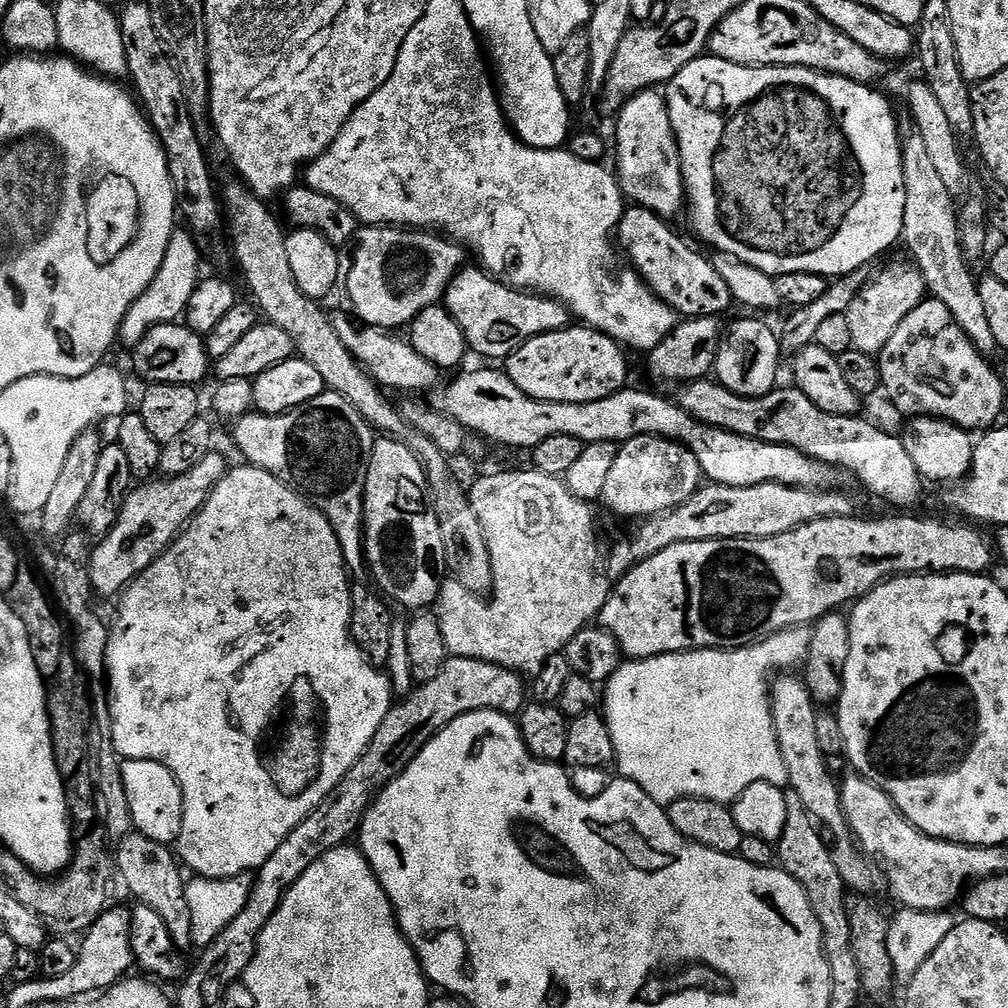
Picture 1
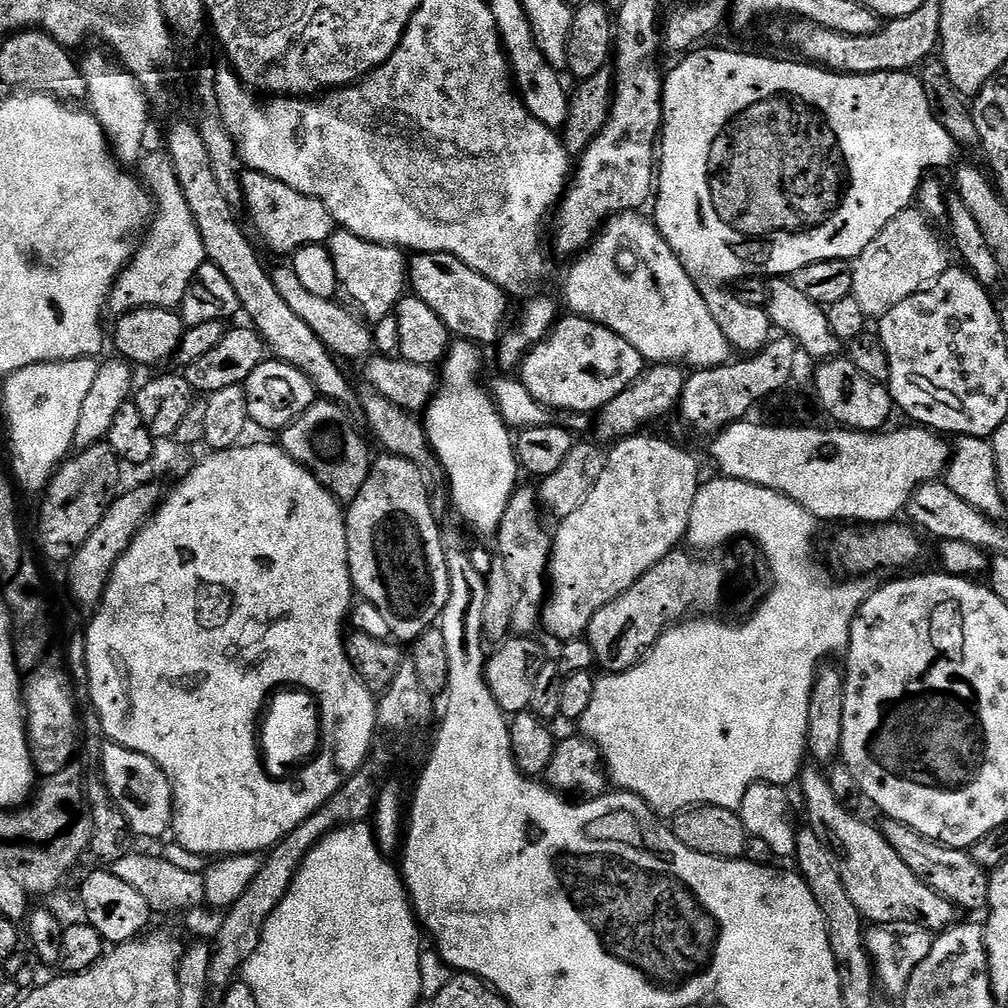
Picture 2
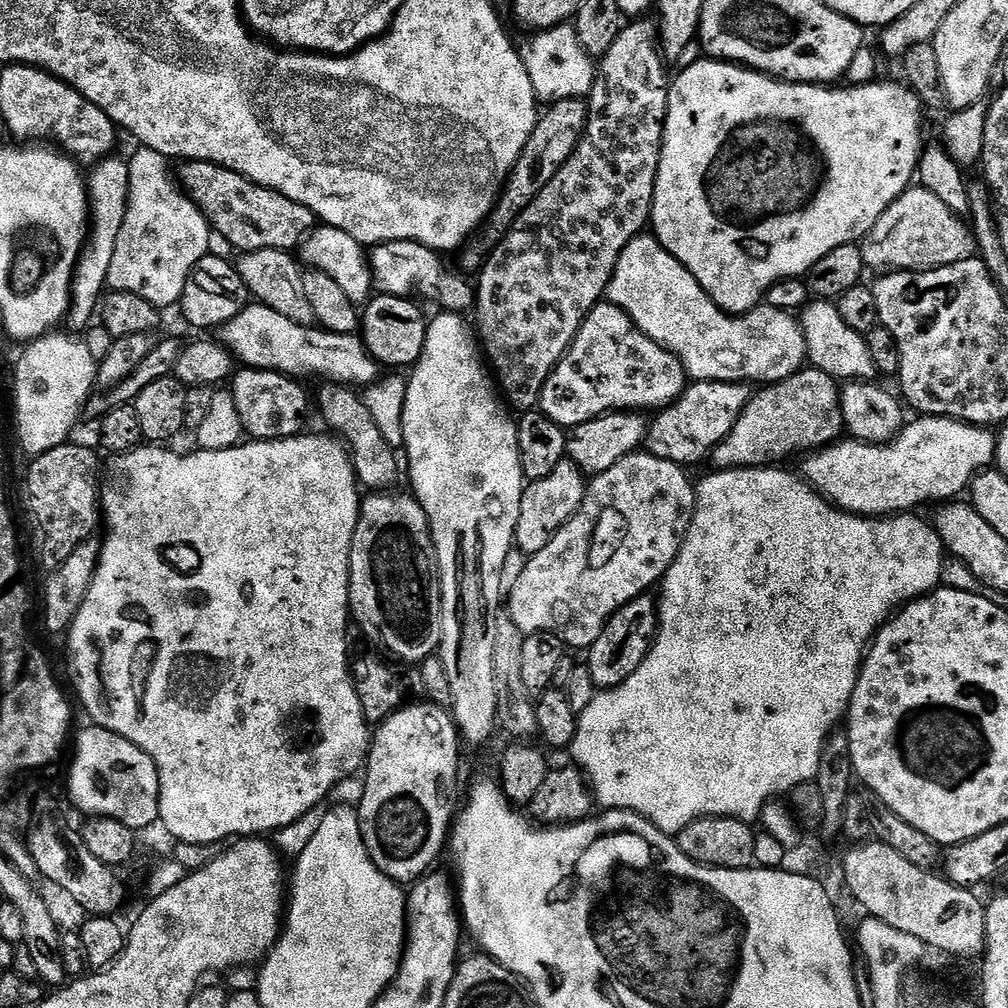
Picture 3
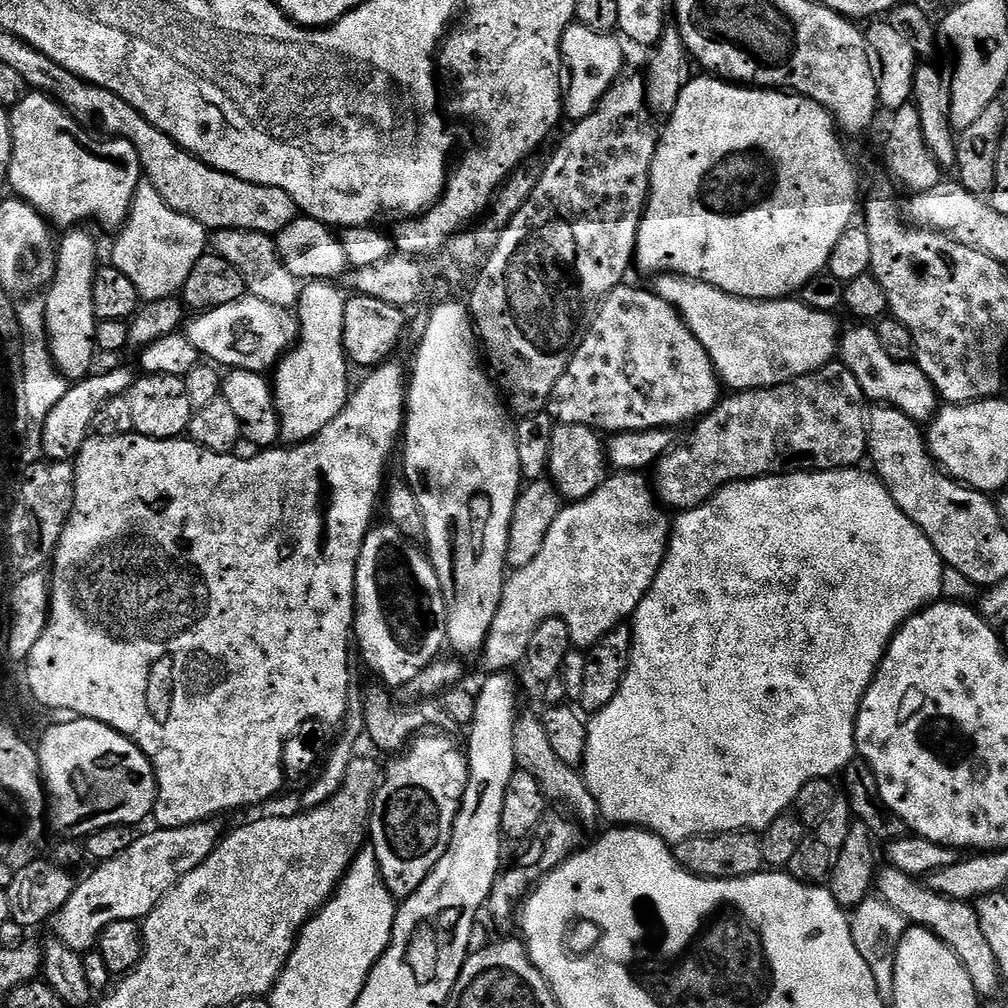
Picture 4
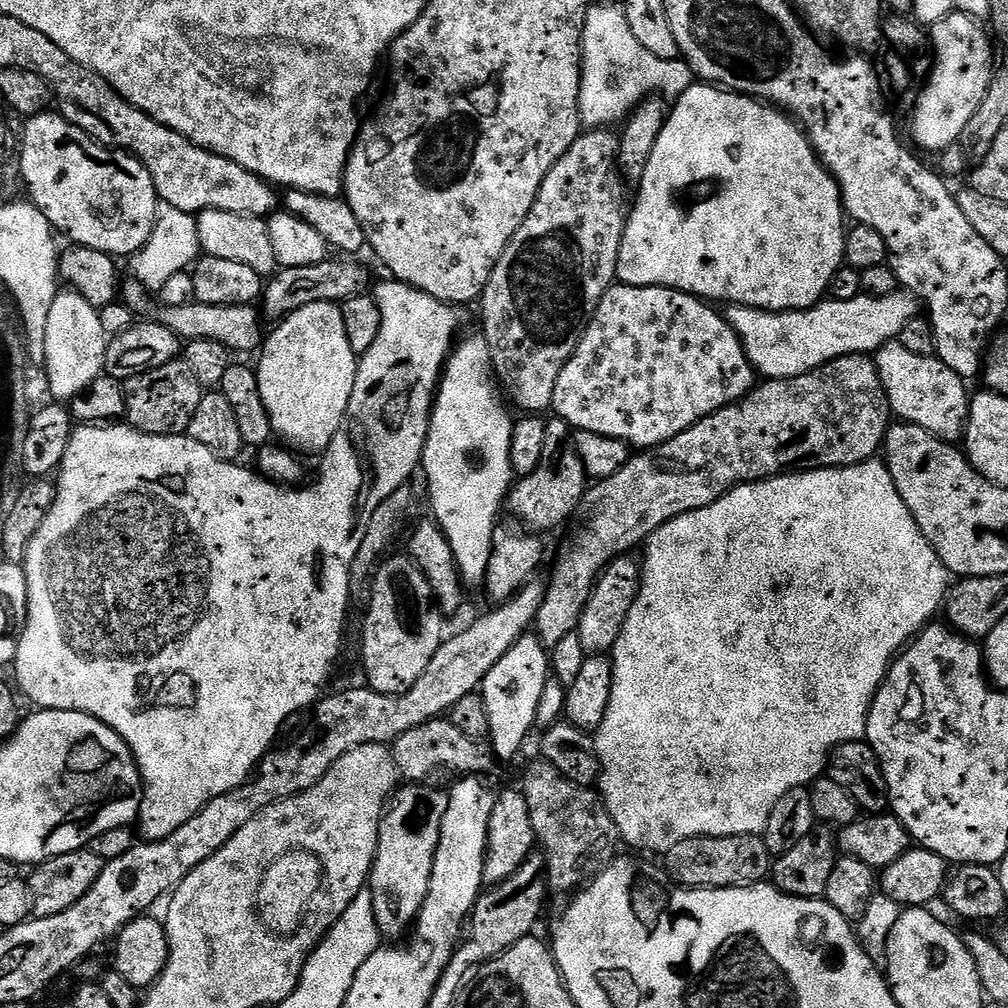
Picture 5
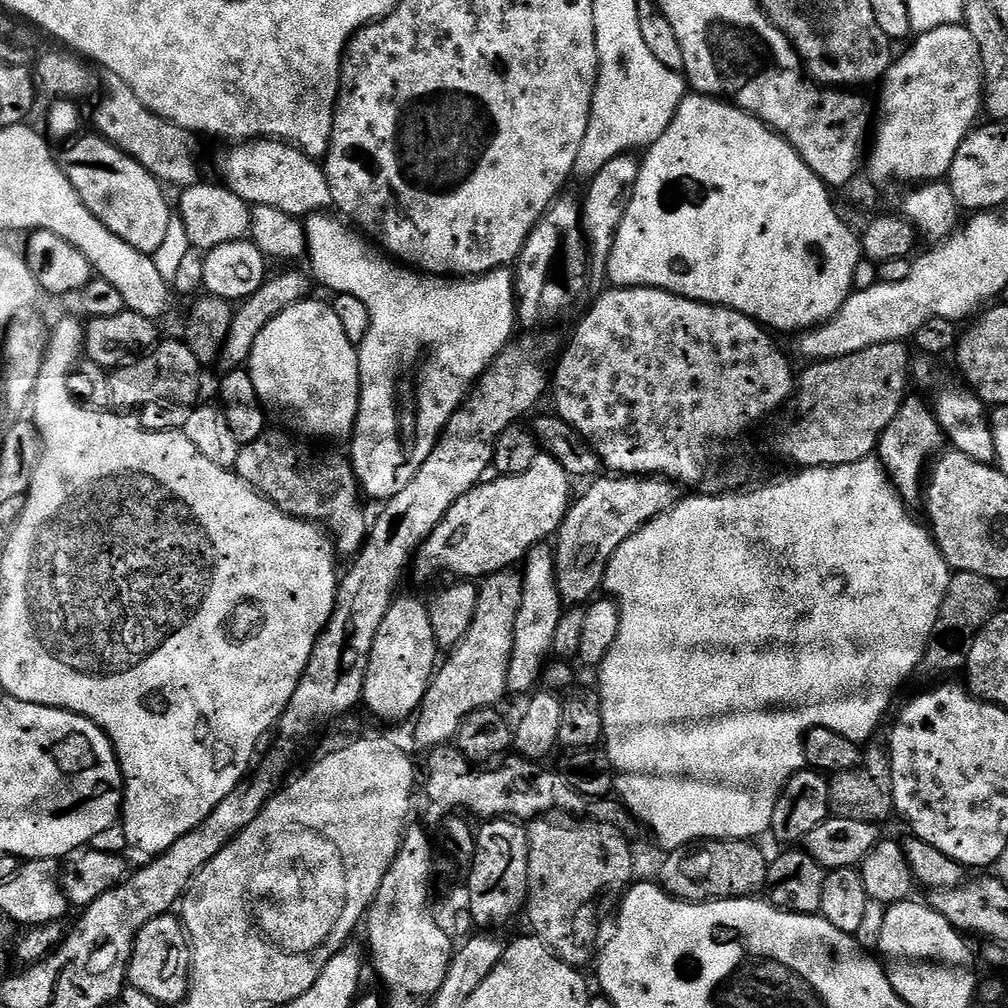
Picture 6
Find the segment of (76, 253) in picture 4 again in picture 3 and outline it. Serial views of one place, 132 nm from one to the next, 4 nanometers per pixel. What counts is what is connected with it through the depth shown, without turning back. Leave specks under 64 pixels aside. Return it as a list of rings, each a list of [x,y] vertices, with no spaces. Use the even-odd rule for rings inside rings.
[[[113,154],[101,160],[89,171],[92,173],[87,173],[86,176],[90,205],[90,239],[84,245],[84,251],[76,269],[70,307],[66,317],[67,323],[72,323],[76,328],[81,327],[80,329],[85,327],[84,320],[90,319],[91,316],[93,319],[94,305],[101,293],[105,291],[108,282],[108,263],[114,254],[114,242],[118,238],[118,230],[122,230],[122,222],[126,218],[126,210],[128,209],[128,195],[130,194],[128,161],[124,158],[119,160],[118,156]],[[96,295],[98,295],[97,300]],[[92,303],[94,303],[93,308]]]

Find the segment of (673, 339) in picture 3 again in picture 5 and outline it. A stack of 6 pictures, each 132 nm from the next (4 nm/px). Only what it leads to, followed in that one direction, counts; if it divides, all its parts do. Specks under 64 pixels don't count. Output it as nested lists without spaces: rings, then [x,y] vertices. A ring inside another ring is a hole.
[[[897,290],[886,298],[861,295],[850,302],[825,298],[801,312],[764,312],[761,308],[732,306],[726,319],[732,325],[748,355],[748,361],[761,377],[785,380],[806,374],[843,356],[875,354],[883,344],[897,339],[908,320],[916,316],[915,296]]]

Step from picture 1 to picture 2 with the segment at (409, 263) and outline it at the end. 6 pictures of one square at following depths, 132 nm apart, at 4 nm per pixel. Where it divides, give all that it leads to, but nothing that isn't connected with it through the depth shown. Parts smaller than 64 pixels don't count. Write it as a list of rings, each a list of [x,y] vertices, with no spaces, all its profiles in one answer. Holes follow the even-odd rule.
[[[336,230],[327,241],[326,251],[334,262],[340,283],[339,291],[345,292],[360,307],[359,315],[369,325],[375,326],[379,320],[384,320],[387,316],[389,319],[395,313],[396,305],[406,292],[406,256],[401,249],[370,244],[351,232]]]

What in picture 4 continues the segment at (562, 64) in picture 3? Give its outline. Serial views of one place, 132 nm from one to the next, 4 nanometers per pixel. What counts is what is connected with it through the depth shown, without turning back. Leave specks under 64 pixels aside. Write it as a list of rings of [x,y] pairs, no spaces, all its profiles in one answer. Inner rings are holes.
[[[579,22],[564,31],[560,49],[566,65],[566,95],[564,98],[564,116],[569,121],[584,120],[597,102],[610,90],[610,86],[619,80],[624,68],[624,52],[620,49],[621,41],[615,35],[607,32],[595,32]],[[616,40],[617,41],[616,41]],[[624,68],[624,69],[623,69]]]

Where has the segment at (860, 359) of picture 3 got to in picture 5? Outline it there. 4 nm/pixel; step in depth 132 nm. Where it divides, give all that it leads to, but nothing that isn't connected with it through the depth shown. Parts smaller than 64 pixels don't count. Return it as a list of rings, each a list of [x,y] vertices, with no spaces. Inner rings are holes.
[[[899,339],[891,340],[874,354],[891,415],[914,426],[922,426],[922,430],[941,440],[955,441],[966,427],[970,403],[969,385],[935,355],[923,356],[920,352],[911,352],[900,343]]]

